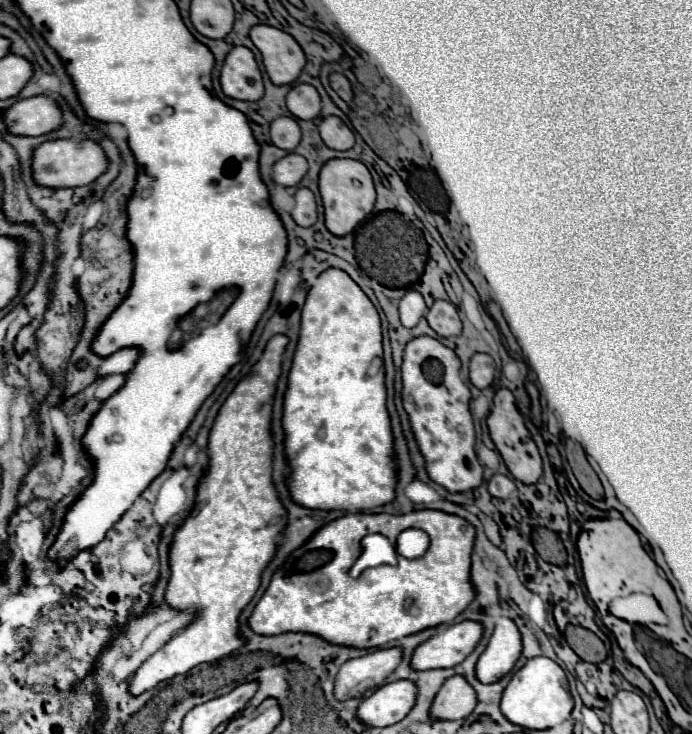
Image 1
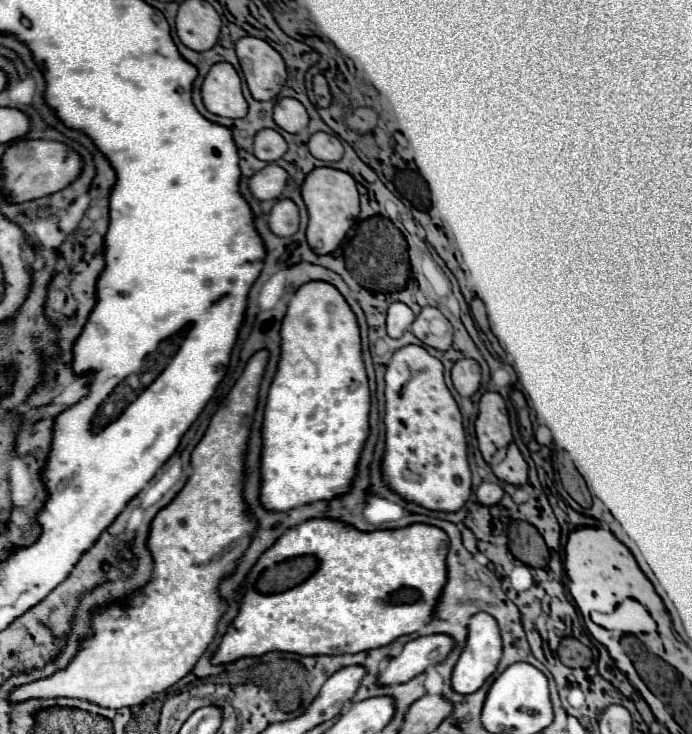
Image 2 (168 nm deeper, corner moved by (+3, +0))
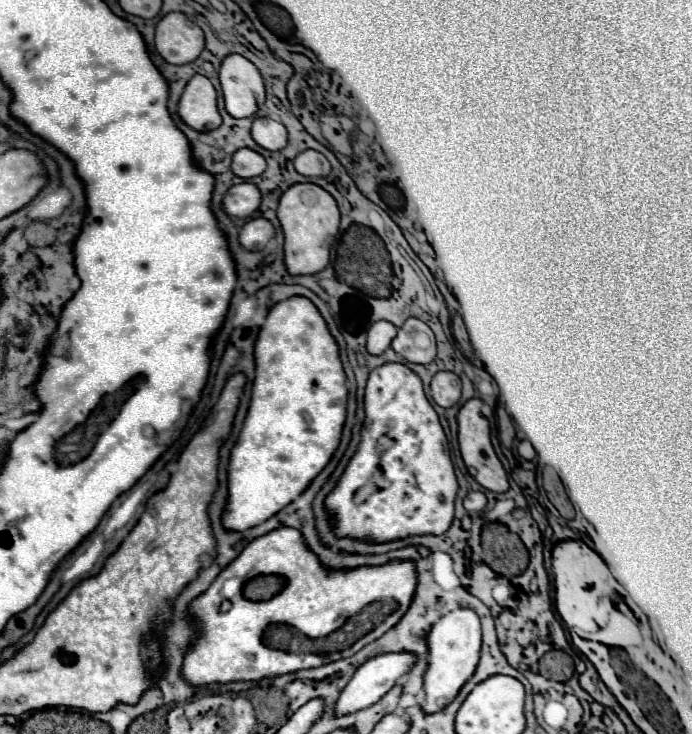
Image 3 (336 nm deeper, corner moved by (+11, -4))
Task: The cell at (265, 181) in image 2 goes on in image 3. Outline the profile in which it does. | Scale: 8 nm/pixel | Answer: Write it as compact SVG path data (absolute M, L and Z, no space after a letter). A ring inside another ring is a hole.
M251 182L231 186L223 196L223 210L231 218L247 218L261 204L261 192Z

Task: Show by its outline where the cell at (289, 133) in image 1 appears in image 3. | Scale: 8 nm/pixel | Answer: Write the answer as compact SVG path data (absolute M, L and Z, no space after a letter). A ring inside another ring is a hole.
M241 148L233 154L233 162L231 162L231 170L235 176L249 180L255 178L259 174L265 172L265 158L249 148Z

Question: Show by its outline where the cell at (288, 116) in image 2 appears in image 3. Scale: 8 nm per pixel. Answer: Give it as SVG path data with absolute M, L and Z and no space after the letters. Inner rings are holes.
M255 118L251 126L251 138L257 142L257 146L275 152L283 150L287 144L287 130L283 124L271 120L271 118Z

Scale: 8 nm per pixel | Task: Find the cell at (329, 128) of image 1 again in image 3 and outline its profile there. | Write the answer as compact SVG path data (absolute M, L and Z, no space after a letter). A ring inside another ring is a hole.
M315 150L301 152L293 160L293 166L301 176L307 176L307 178L311 178L311 176L323 176L325 178L331 172L327 158L321 152L315 152Z

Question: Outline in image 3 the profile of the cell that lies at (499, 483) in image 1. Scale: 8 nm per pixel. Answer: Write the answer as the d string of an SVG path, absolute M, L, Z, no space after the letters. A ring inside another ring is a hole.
M469 492L463 500L463 506L467 512L481 512L487 506L487 498L483 492Z

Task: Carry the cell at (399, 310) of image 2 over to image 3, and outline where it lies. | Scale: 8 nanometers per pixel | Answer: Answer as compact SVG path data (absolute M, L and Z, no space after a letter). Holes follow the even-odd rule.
M385 320L375 322L367 332L367 352L373 356L383 354L391 346L391 340L395 338L395 334L397 334L397 328L391 322L385 322Z

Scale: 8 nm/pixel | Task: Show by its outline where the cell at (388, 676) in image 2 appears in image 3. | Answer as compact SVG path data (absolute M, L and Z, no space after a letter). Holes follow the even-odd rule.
M391 652L391 654L381 654L381 656L375 656L371 660L367 660L363 666L357 668L357 672L353 674L353 678L347 682L347 686L341 690L339 698L337 698L337 704L333 708L333 716L347 716L347 714L353 714L357 710L363 710L375 702L379 702L399 680L399 676L407 674L411 670L415 662L415 656L413 654L407 654L407 652Z

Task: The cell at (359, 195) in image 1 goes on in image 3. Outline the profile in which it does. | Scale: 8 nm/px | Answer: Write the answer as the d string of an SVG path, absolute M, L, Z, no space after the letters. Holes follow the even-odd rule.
M295 184L279 198L277 218L283 230L285 268L291 276L311 276L329 264L329 248L339 230L339 208L329 192L315 184Z

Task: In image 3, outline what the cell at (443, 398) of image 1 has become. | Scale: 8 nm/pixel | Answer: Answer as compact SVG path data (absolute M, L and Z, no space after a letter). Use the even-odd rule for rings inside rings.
M383 364L375 370L371 370L367 386L365 386L365 398L363 398L363 406L365 406L365 420L363 420L363 428L361 428L361 442L357 452L353 454L353 458L349 460L347 468L343 470L341 478L337 480L335 490L331 490L323 502L325 510L331 516L331 530L337 538L353 538L353 540L363 540L363 542L373 542L373 544L383 544L383 542L393 542L393 540L403 540L409 536L425 536L425 534L445 534L453 522L453 504L455 504L455 496L457 496L457 478L455 478L455 470L449 458L449 450L447 450L447 438L445 432L439 424L439 416L435 414L433 406L429 404L429 400L425 398L423 392L423 384L419 380L419 376L415 376L405 364ZM391 424L391 426L389 426ZM363 490L365 496L363 498L355 498L355 494Z

